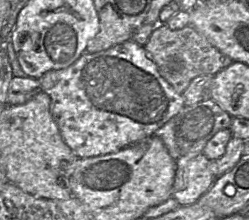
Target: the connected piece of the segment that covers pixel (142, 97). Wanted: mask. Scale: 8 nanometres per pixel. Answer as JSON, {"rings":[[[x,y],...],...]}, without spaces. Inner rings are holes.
{"rings":[[[132,40],[112,46],[107,50],[96,53],[84,52],[72,65],[59,70],[50,70],[44,73],[39,79],[43,92],[49,95],[51,99],[51,114],[59,128],[60,134],[64,142],[70,147],[76,157],[88,158],[110,153],[141,142],[155,134],[165,123],[173,119],[178,113],[184,109],[185,102],[182,94],[177,93],[174,88],[161,76],[158,67],[152,60],[150,55],[144,49],[144,46],[137,44]]]}

